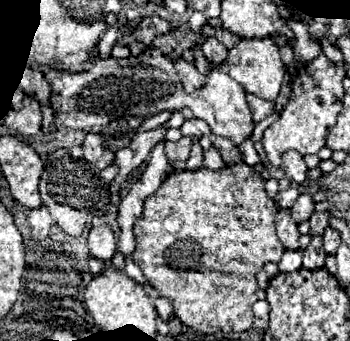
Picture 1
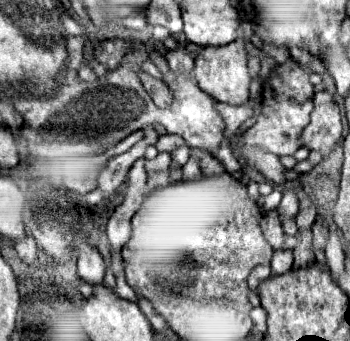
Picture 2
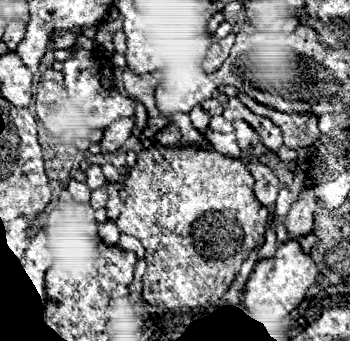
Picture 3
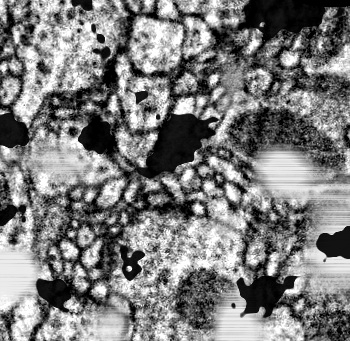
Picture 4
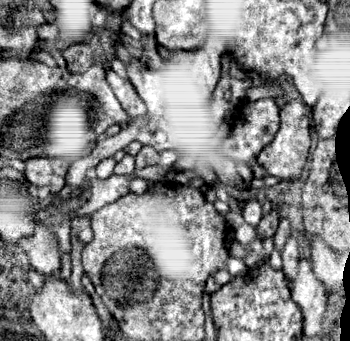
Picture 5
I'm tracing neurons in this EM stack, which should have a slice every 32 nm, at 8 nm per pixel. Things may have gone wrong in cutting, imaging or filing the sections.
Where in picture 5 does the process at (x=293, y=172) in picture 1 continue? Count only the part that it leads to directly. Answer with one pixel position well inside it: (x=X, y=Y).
(x=222, y=167)

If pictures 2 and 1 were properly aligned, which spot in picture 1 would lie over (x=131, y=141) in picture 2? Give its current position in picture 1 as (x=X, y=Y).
(x=156, y=121)

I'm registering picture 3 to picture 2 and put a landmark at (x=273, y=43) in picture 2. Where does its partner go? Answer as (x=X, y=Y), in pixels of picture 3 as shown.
(x=97, y=17)

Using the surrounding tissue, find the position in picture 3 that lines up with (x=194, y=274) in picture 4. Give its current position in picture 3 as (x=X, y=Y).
(x=205, y=210)

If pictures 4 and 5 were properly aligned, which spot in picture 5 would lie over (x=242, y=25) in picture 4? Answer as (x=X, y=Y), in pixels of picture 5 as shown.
(x=95, y=2)

